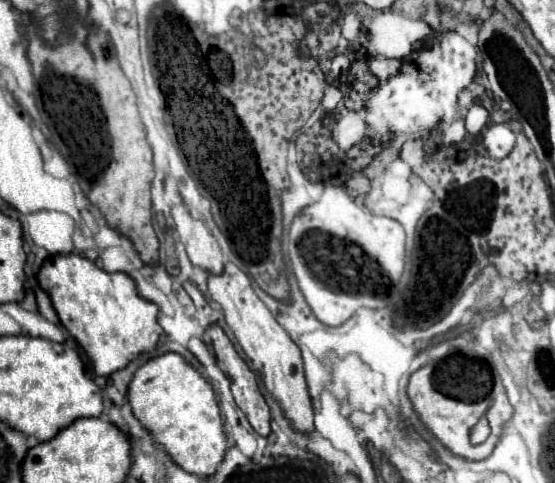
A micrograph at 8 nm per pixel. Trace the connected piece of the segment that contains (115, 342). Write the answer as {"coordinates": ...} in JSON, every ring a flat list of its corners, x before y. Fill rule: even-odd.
{"coordinates":[[75,252,57,254,45,260,39,270,39,284,49,292,61,324,85,350,99,376,109,376,139,354,155,350,163,336,163,328,157,322,157,304,139,296,135,280,125,272,109,274]]}

